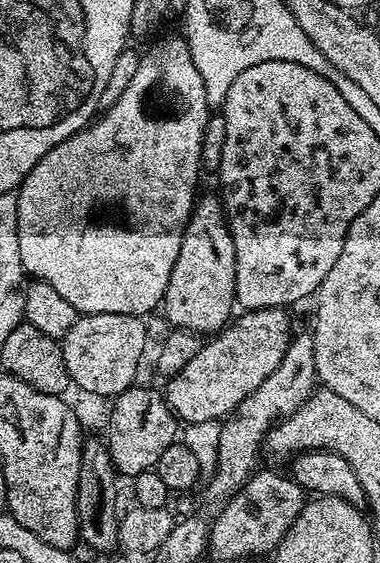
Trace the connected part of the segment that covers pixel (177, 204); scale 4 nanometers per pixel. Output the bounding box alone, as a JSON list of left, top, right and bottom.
[17,35,209,318]

